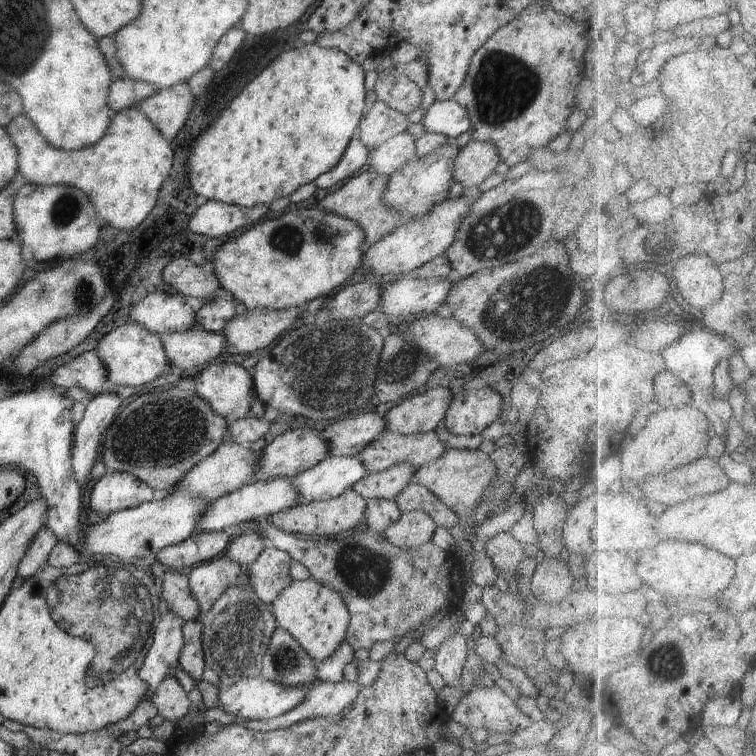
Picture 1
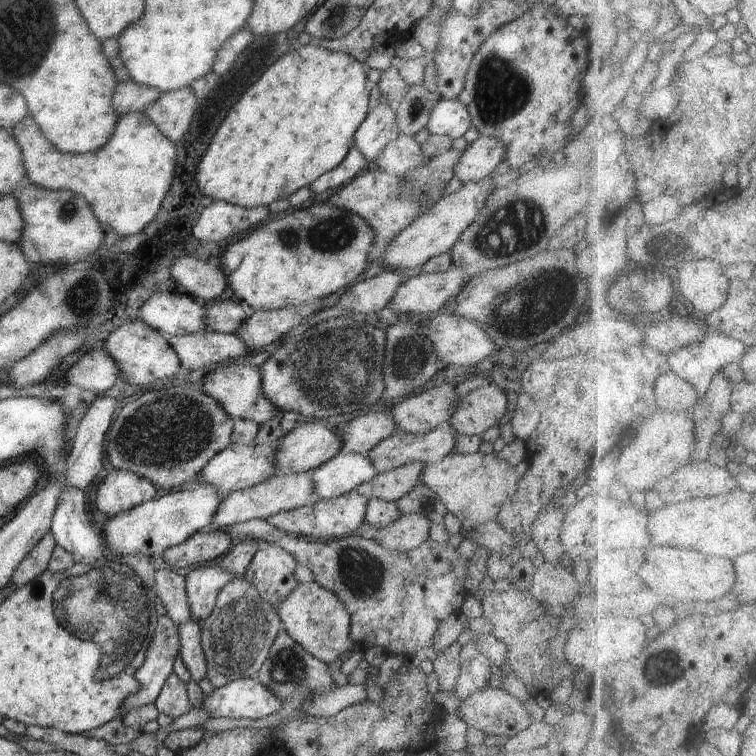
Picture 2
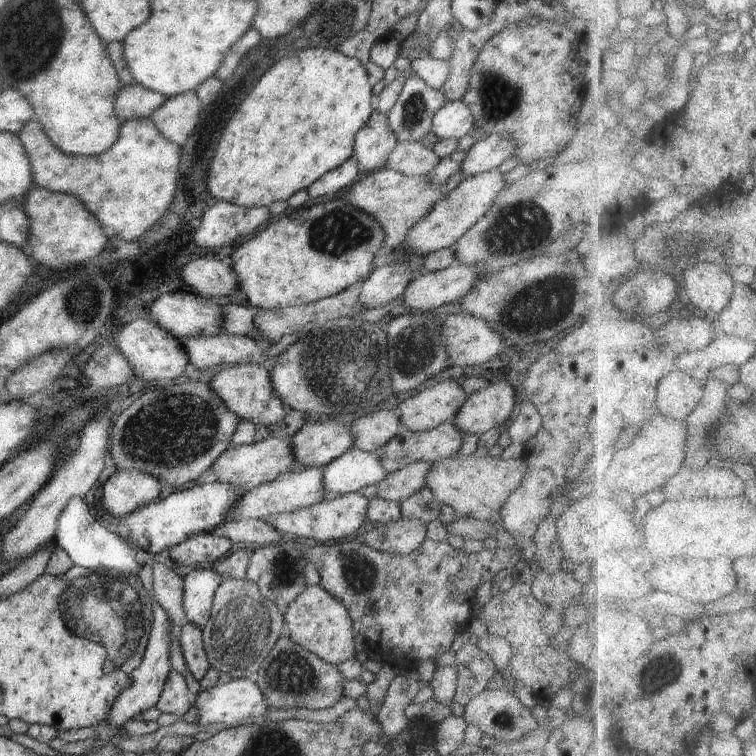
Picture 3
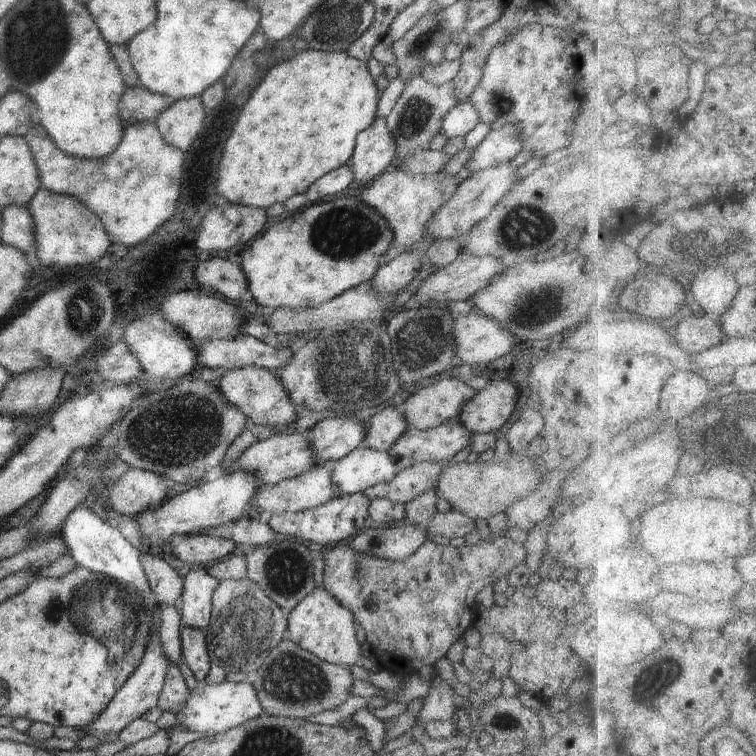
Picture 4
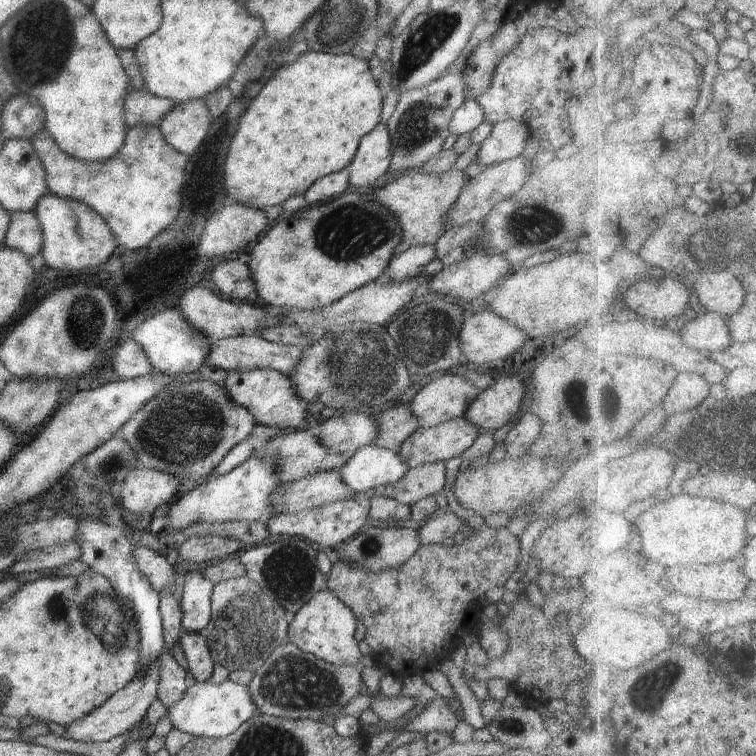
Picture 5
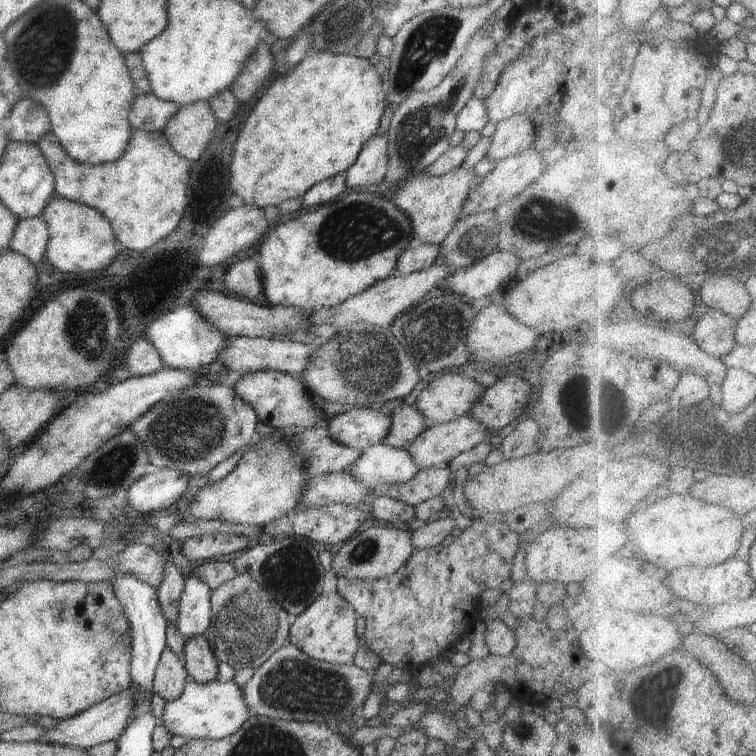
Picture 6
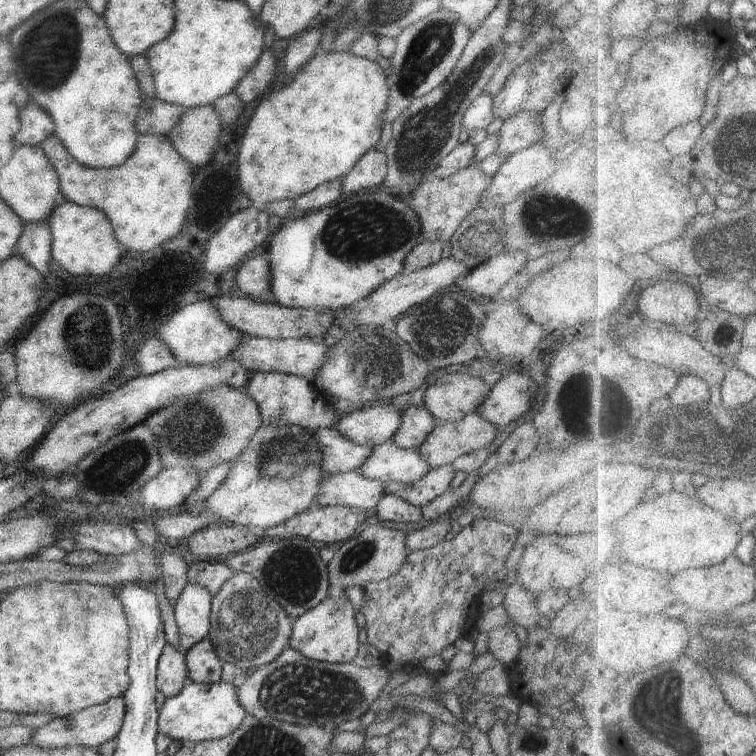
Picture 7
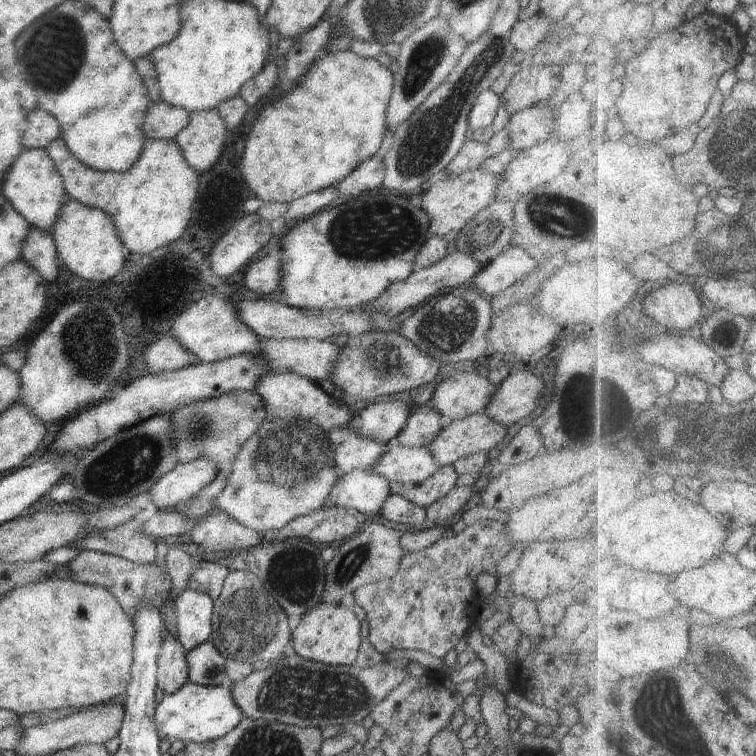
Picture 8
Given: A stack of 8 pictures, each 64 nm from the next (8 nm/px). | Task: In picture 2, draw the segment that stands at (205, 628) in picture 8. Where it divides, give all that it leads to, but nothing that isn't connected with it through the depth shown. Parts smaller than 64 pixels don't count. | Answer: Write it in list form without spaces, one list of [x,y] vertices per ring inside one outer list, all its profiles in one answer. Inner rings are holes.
[[[220,565],[194,568],[185,577],[192,619],[201,622],[210,616],[220,590],[234,578],[240,578],[240,576],[232,574],[230,570],[224,570]]]

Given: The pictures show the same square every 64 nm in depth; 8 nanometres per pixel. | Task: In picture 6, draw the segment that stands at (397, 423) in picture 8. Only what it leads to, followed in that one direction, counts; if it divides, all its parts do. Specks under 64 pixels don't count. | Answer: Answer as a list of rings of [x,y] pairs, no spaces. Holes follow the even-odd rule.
[[[353,408],[324,423],[334,440],[348,448],[366,450],[382,443],[392,426],[392,416],[371,408]]]

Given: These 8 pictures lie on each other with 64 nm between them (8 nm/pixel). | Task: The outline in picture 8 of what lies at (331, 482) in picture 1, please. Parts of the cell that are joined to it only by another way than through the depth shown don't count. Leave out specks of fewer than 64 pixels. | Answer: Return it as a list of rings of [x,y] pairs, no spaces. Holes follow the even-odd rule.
[[[393,439],[388,442],[388,450],[369,471],[391,483],[418,484],[440,468],[438,460],[427,447],[402,446]]]

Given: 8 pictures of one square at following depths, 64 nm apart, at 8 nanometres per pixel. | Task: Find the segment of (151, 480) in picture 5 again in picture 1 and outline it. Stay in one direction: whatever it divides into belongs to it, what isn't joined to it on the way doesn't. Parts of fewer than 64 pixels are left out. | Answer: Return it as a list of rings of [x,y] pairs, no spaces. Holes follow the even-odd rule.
[[[107,471],[94,482],[90,507],[104,518],[154,500],[154,489],[128,473]]]

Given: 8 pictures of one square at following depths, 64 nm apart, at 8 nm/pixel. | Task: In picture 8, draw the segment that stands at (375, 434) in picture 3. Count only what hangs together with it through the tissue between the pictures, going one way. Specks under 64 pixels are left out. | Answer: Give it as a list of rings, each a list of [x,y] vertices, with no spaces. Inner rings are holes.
[[[429,404],[414,406],[402,428],[402,432],[395,437],[402,446],[414,448],[428,447],[432,438],[446,426],[450,426],[450,418],[438,414]]]

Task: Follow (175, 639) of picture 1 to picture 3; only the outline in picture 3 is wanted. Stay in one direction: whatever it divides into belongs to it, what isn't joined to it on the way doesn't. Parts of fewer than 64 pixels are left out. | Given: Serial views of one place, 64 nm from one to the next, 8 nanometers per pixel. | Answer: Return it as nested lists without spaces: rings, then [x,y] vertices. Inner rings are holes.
[[[161,602],[154,603],[154,620],[152,620],[152,628],[150,630],[150,637],[148,638],[148,645],[144,652],[144,658],[142,662],[130,673],[130,686],[124,688],[116,702],[112,704],[110,708],[110,714],[106,718],[106,724],[114,724],[114,726],[126,725],[132,716],[136,716],[138,712],[144,712],[155,706],[168,675],[173,669],[170,662],[170,619],[164,608],[162,608]]]

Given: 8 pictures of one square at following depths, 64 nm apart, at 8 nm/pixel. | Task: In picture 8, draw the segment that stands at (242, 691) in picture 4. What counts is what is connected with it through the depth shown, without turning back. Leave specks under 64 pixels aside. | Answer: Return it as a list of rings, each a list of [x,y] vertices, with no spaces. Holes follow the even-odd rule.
[[[186,683],[178,692],[164,695],[162,702],[156,703],[156,732],[160,739],[166,738],[182,742],[201,743],[215,741],[234,730],[243,719],[243,712],[236,706],[232,698],[231,686],[202,686],[196,683]]]

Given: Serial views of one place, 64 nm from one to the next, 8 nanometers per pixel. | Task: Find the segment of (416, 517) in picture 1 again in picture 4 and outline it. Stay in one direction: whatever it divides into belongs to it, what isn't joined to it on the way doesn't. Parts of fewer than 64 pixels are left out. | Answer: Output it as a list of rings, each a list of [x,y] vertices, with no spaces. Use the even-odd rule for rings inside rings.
[[[410,523],[392,528],[362,529],[349,540],[349,546],[360,554],[396,562],[414,554],[426,539],[426,526]]]

